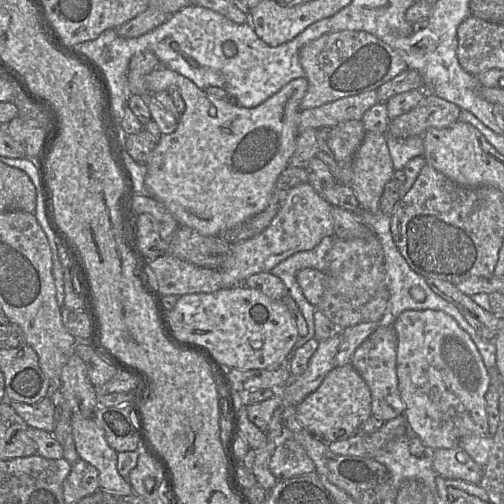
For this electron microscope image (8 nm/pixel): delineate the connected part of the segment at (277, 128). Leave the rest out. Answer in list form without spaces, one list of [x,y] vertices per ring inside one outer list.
[[[160,64],[155,70],[153,70],[151,73],[149,73],[146,76],[145,81],[146,81],[148,94],[154,94],[154,93],[159,92],[159,91],[167,90],[167,88],[169,86],[176,86],[178,88],[182,98],[183,98],[184,103],[185,103],[185,110],[180,115],[180,117],[178,118],[178,125],[177,125],[176,130],[170,134],[165,134],[165,135],[163,134],[161,137],[161,140],[157,143],[155,149],[152,151],[152,153],[150,155],[149,161],[146,165],[147,166],[147,174],[145,176],[145,185],[147,187],[147,191],[150,193],[150,195],[143,195],[143,196],[153,196],[155,199],[157,199],[158,201],[160,201],[161,203],[164,204],[164,206],[177,219],[177,221],[179,222],[180,225],[185,225],[185,226],[191,227],[191,228],[195,229],[196,231],[198,231],[200,234],[205,235],[205,236],[217,236],[217,234],[220,233],[221,231],[232,228],[235,225],[237,225],[237,224],[251,218],[252,216],[262,212],[263,210],[265,210],[266,207],[268,206],[268,204],[270,203],[277,178],[280,175],[280,173],[288,166],[288,161],[291,158],[291,156],[295,150],[295,147],[296,147],[296,138],[299,134],[299,116],[300,116],[300,112],[301,112],[300,102],[301,102],[302,98],[304,97],[304,95],[307,91],[307,88],[308,88],[307,79],[305,77],[301,77],[301,78],[296,78],[296,79],[290,81],[288,84],[286,84],[284,87],[282,87],[278,92],[276,92],[275,94],[270,96],[267,100],[265,100],[264,102],[262,102],[258,106],[252,107],[252,108],[245,108],[245,107],[239,106],[237,104],[231,104],[231,103],[229,103],[223,99],[211,96],[211,95],[207,94],[206,91],[198,88],[191,80],[183,77],[182,75],[171,70],[170,68],[163,66],[162,64]]]

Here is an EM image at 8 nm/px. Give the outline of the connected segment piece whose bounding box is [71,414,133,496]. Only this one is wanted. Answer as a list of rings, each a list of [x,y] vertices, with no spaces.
[[[74,417],[72,435],[80,459],[98,471],[100,489],[128,496],[133,489],[117,471],[117,452],[107,443],[104,431],[94,418]]]

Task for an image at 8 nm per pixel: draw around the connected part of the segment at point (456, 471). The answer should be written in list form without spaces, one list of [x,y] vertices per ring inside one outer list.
[[[459,445],[451,449],[435,449],[428,453],[434,471],[443,478],[458,479],[479,485],[484,468],[478,465]]]

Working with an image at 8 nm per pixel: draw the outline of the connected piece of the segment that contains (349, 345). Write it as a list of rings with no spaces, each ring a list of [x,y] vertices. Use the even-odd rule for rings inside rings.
[[[364,322],[340,330],[340,345],[333,359],[334,367],[350,363],[356,349],[378,328],[380,322]]]

